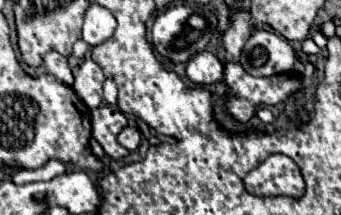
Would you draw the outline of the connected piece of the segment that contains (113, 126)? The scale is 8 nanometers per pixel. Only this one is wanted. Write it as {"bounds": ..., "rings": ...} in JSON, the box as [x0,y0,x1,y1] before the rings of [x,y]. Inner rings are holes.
{"bounds":[91,107,129,159],"rings":[[[97,107],[91,111],[93,139],[103,147],[105,155],[111,159],[121,159],[129,153],[125,147],[117,143],[117,133],[127,127],[125,115],[117,107]]]}

